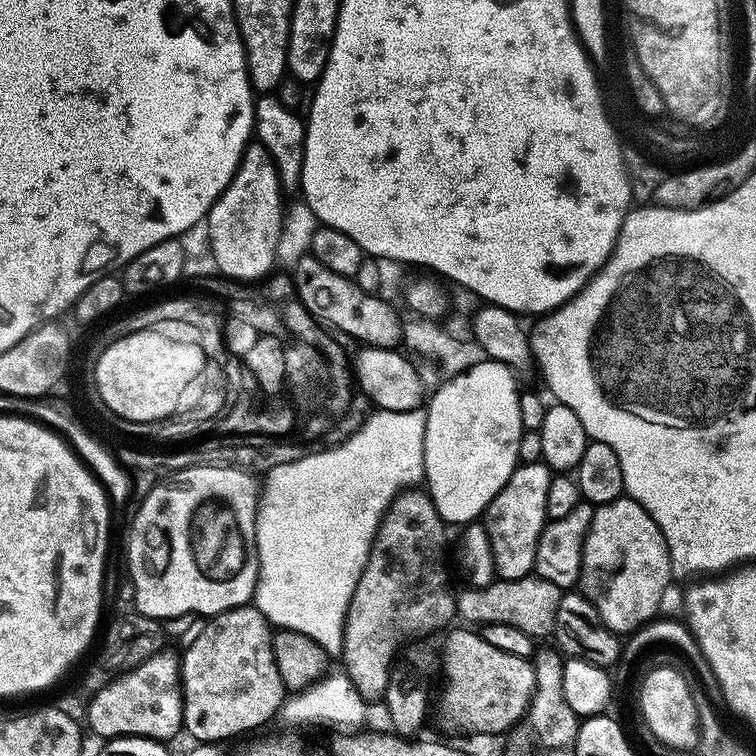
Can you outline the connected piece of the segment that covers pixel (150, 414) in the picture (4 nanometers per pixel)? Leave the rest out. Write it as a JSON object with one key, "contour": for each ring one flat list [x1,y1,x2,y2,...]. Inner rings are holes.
{"contour":[[149,330,130,334,103,349,96,360,94,383,98,394,114,414,132,423,165,420,185,399,182,394,188,383,202,370,206,352,199,343,175,340,164,330]]}

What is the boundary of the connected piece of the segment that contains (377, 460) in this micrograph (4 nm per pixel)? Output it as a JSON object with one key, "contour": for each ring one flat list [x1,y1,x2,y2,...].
{"contour":[[417,410,412,412,386,412,373,411,374,414,353,434,349,440,341,442,337,448,328,448,325,452,309,451,300,460,290,462,286,466,274,466,274,470,266,473,262,480,262,487,258,492,258,503,256,505,256,553,258,554,258,582,256,583,256,594,254,607,268,619,268,623,277,629,289,628,298,634,306,634,306,638,314,638,322,650,326,650,329,657,336,658,344,651,344,619,350,606,350,598,358,586,358,578,362,578,362,570,368,561,368,555,372,549,372,543,376,537,376,531,385,510,392,504,392,499,399,496,401,492,419,485,424,480,424,418,425,413]]}

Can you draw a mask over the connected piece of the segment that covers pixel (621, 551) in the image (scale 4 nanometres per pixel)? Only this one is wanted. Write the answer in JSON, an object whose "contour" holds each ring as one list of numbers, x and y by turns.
{"contour":[[628,495,617,498,614,502,606,502,599,505,593,511,590,530,584,539,584,553,582,554,582,570,580,571,579,591,598,610,602,622,611,632,617,634,631,634,651,620,657,619,660,603,664,600,664,595,668,592,668,583,674,580,672,570,672,559,666,546,666,538,662,538,662,530,634,502]]}

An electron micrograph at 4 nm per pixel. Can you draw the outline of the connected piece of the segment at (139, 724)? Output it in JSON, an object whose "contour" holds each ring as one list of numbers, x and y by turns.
{"contour":[[169,650,155,652,150,659,142,662,129,672,123,672,111,680,106,687,98,690,88,704,88,724,103,738,117,736,145,736,148,740,168,742,171,736,181,735,184,723,184,693,180,674,181,657]]}

